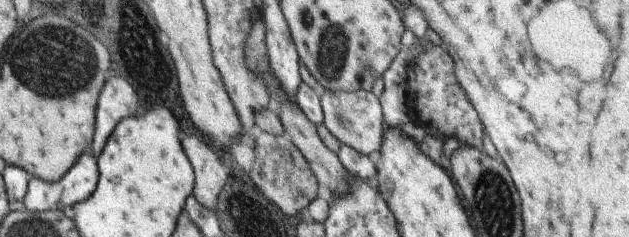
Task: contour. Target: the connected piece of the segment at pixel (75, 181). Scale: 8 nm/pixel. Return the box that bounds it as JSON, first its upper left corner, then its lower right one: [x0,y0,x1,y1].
[23,151,97,212]

